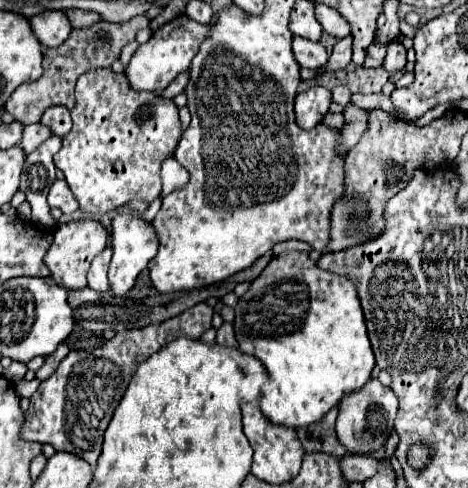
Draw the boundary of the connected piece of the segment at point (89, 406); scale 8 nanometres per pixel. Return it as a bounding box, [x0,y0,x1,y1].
[20,303,212,467]

